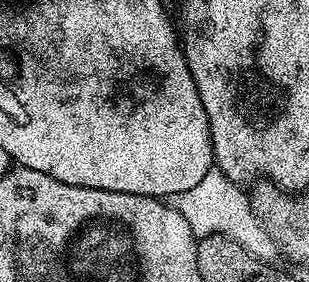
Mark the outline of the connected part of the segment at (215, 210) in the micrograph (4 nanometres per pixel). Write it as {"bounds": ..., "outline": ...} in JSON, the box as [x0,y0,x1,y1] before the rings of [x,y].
{"bounds":[174,169,277,261],"outline":[[[218,169],[208,171],[206,177],[198,181],[198,185],[186,189],[186,193],[175,195],[174,206],[180,210],[182,217],[186,217],[190,229],[197,237],[221,235],[242,245],[246,253],[250,253],[256,259],[272,261],[277,258],[277,245],[254,213],[249,192],[241,184],[230,181],[226,173]]]}

